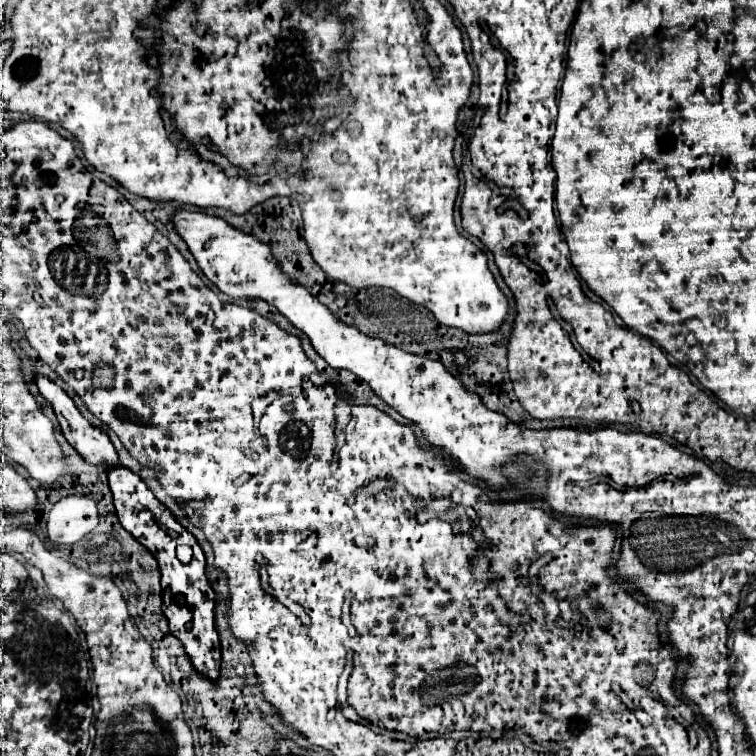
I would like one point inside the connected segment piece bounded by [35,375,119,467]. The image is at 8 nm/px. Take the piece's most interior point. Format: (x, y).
(93, 445)

